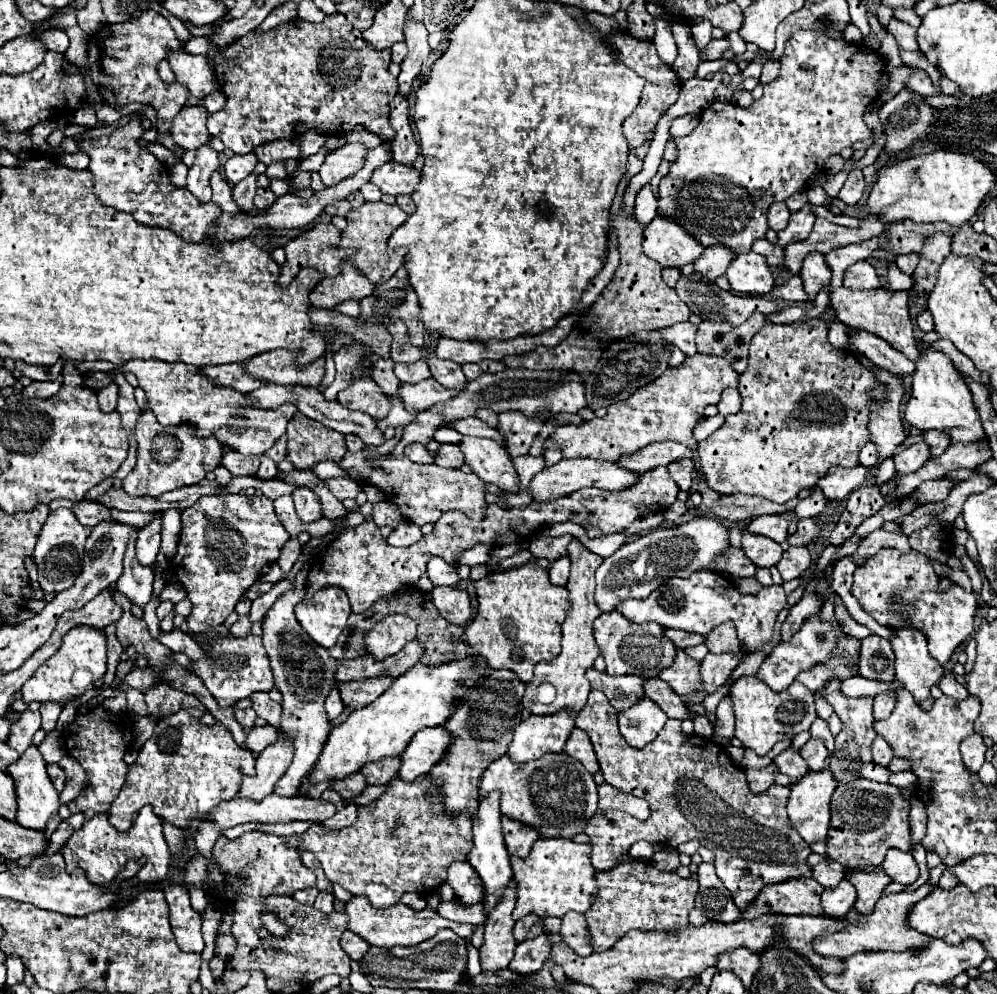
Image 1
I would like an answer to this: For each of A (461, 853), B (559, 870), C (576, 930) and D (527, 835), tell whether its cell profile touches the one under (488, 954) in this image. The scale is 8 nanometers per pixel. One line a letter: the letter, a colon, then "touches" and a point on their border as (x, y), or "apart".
A: apart
B: touches (516, 899)
C: apart
D: apart

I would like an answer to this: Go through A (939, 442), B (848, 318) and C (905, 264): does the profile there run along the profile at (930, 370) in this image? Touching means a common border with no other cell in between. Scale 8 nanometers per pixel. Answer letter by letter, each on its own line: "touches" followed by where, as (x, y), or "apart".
A: touches (940, 431)
B: touches (917, 351)
C: apart

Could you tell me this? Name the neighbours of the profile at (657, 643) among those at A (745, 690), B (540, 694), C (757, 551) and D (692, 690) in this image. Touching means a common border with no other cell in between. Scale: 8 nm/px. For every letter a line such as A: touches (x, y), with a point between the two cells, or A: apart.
A: apart
B: touches (593, 635)
C: apart
D: touches (671, 663)

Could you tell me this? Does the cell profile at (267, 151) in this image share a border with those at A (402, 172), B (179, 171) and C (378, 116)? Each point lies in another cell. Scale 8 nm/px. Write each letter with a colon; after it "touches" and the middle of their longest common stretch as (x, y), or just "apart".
A: apart
B: apart
C: touches (273, 141)

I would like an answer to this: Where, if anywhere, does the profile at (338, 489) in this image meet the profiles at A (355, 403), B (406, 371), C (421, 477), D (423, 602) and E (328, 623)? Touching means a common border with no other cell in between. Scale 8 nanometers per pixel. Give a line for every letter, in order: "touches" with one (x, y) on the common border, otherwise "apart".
A: apart
B: apart
C: touches (355, 480)
D: apart
E: apart

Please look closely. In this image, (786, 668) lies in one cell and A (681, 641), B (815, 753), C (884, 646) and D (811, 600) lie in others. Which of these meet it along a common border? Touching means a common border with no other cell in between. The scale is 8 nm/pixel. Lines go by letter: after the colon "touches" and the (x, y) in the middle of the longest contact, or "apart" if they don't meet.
A: apart
B: apart
C: touches (858, 657)
D: touches (800, 628)

